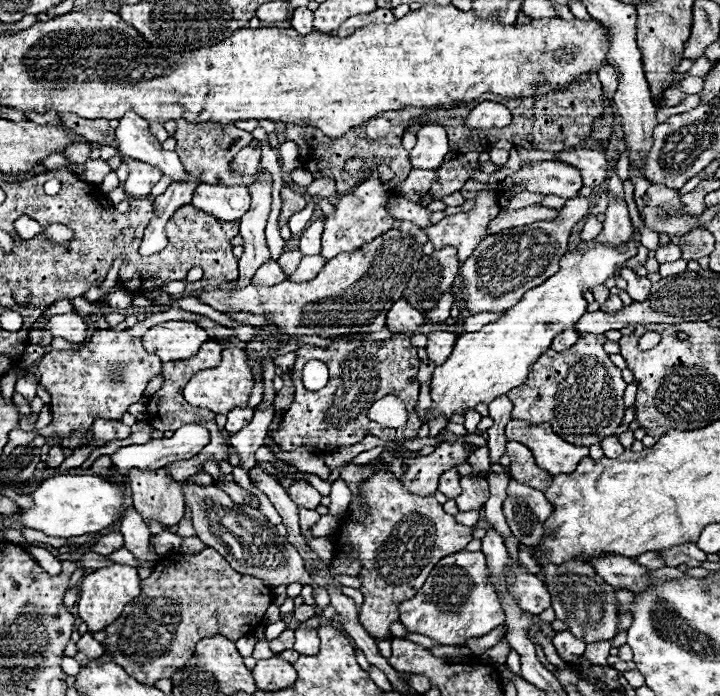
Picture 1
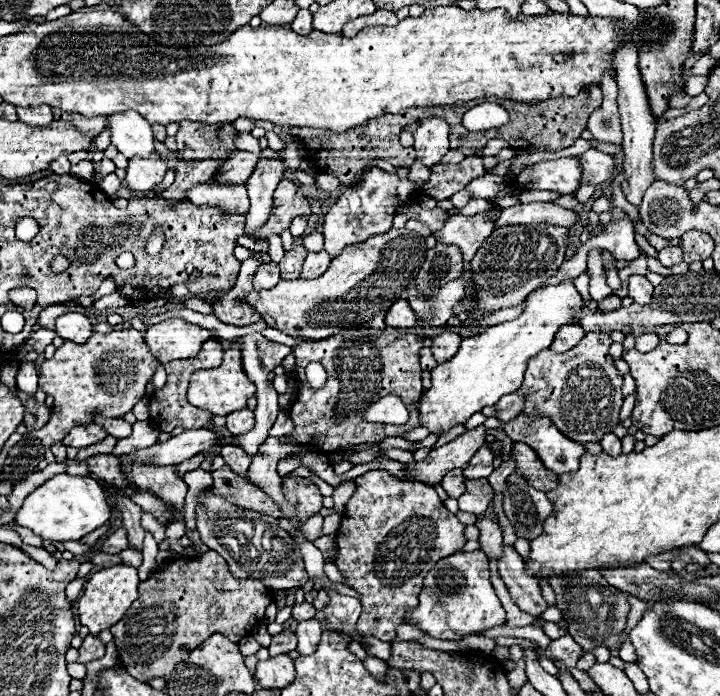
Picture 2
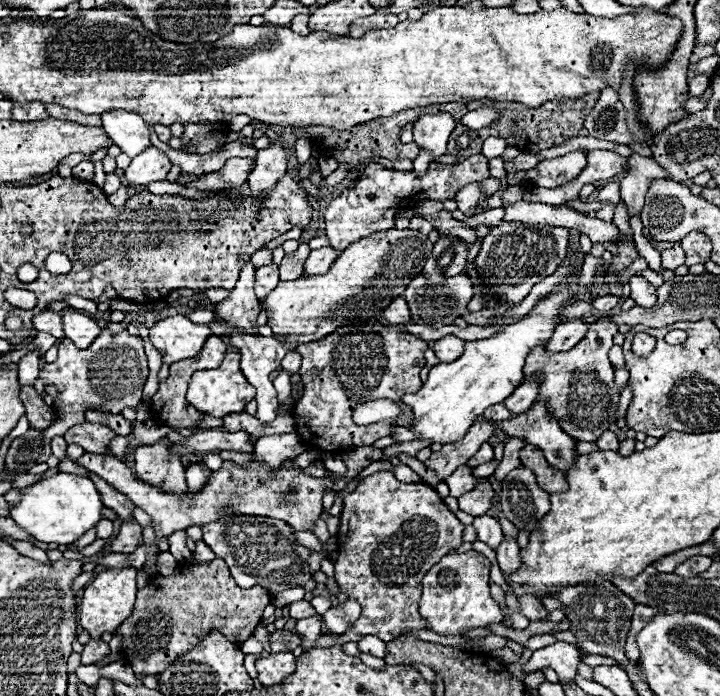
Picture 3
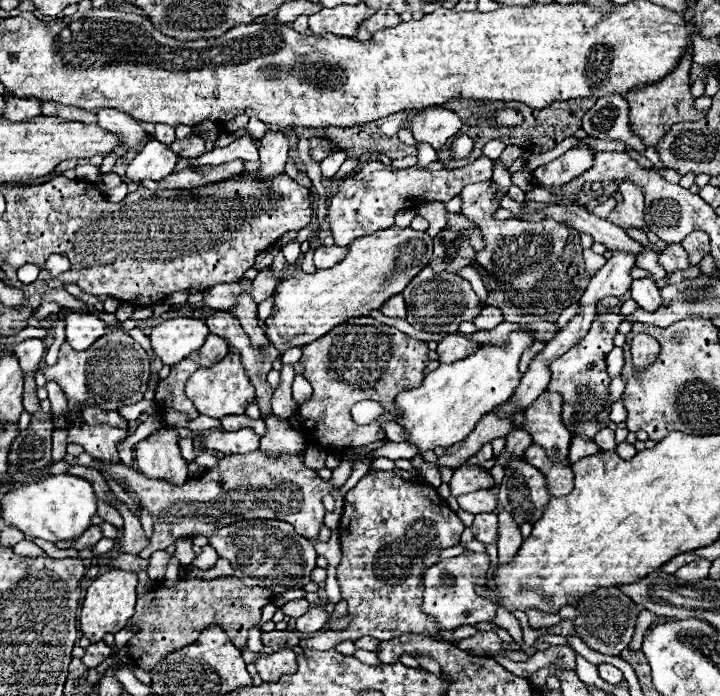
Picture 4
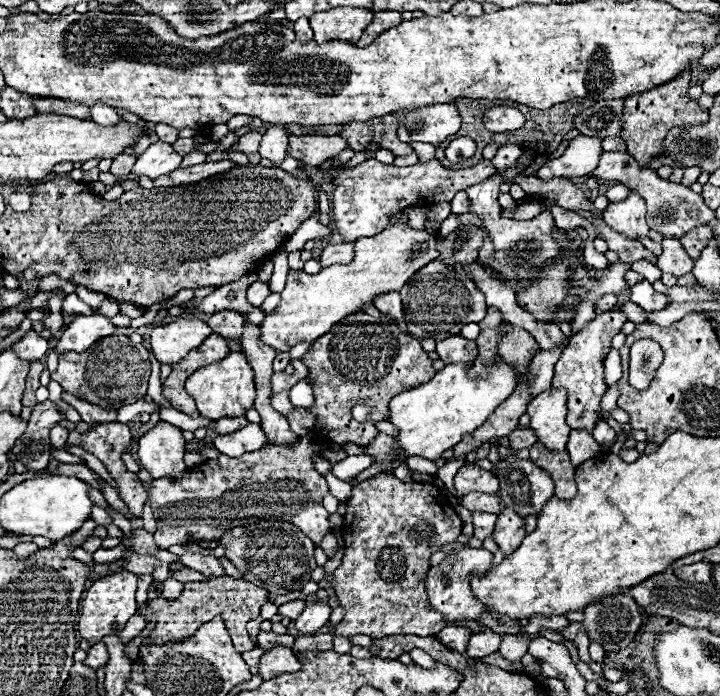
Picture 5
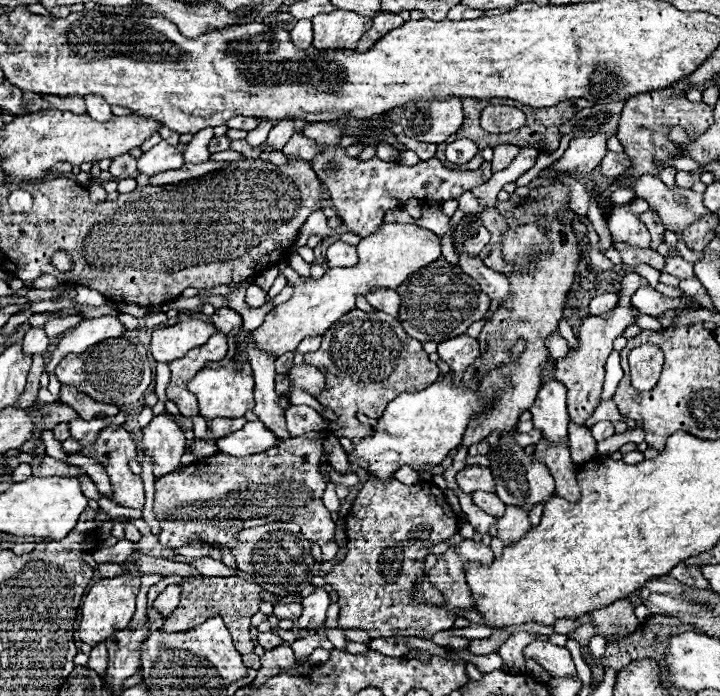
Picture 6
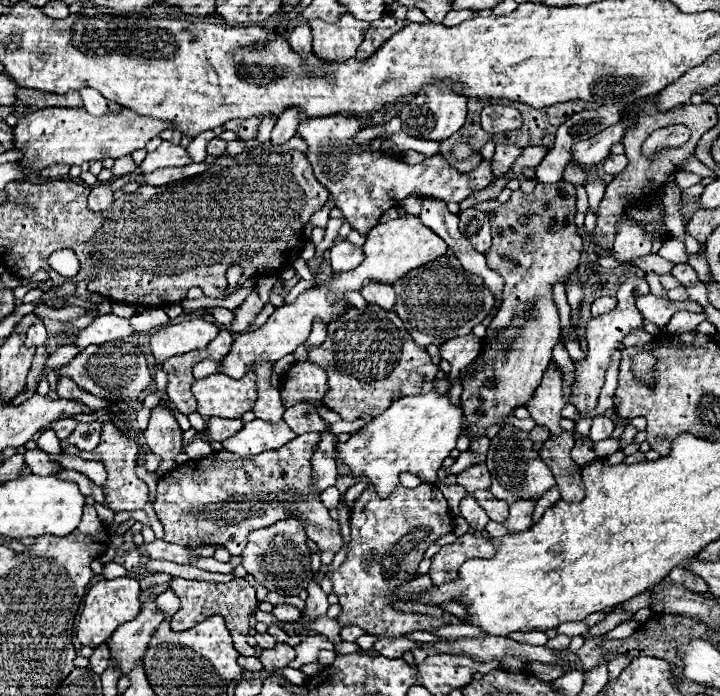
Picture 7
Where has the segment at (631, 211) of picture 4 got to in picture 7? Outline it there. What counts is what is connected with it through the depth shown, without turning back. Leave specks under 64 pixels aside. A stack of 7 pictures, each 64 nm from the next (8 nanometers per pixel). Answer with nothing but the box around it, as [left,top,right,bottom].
[614,220,652,266]

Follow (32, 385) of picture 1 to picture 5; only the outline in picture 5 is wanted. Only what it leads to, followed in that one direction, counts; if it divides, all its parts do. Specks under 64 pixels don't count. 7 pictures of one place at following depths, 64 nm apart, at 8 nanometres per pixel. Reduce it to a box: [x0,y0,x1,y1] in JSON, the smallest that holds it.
[12,332,48,362]

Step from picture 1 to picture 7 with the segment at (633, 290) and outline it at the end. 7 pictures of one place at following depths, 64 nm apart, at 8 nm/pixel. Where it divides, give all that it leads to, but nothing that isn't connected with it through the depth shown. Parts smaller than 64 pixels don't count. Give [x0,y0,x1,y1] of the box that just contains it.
[636,294,704,326]

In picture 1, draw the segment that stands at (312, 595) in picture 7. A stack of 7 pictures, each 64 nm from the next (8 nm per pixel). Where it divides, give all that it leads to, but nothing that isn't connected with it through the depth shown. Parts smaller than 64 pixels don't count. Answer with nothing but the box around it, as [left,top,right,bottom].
[294,628,320,656]

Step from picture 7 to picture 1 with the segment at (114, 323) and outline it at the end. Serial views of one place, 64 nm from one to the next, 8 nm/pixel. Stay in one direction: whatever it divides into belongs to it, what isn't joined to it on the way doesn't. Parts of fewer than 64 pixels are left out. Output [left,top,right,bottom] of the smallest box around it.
[44,312,88,344]

